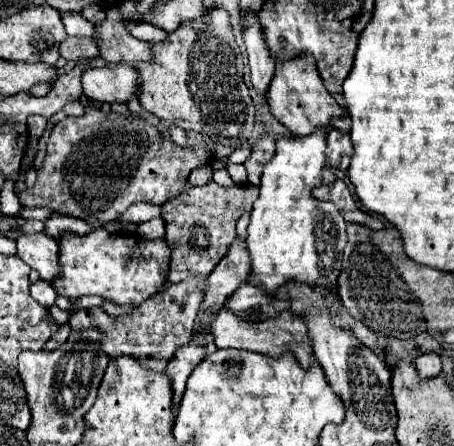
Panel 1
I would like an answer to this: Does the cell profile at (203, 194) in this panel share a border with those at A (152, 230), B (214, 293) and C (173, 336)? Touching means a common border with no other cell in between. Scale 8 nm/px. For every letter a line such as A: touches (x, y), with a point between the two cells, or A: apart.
A: touches (165, 225)
B: touches (224, 255)
C: touches (189, 276)

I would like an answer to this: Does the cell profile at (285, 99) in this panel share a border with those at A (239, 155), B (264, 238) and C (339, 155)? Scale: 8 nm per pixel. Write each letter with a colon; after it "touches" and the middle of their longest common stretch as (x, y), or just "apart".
A: apart
B: touches (311, 131)
C: touches (340, 129)

